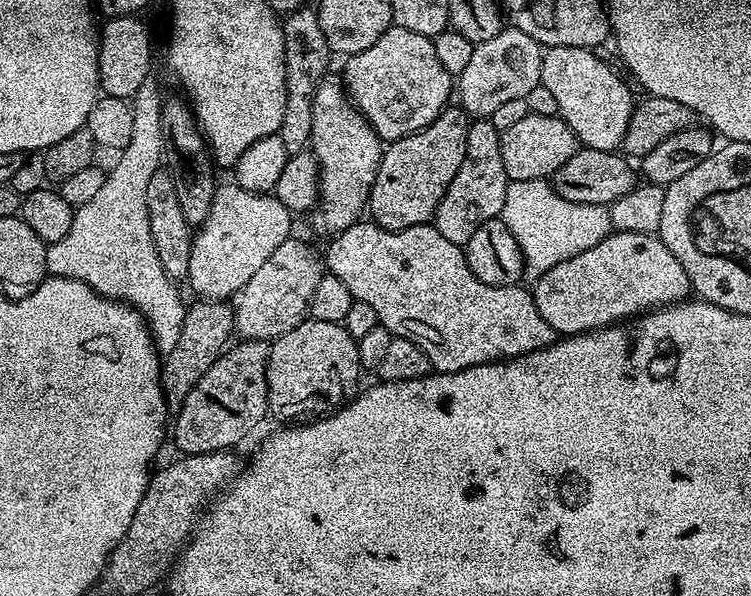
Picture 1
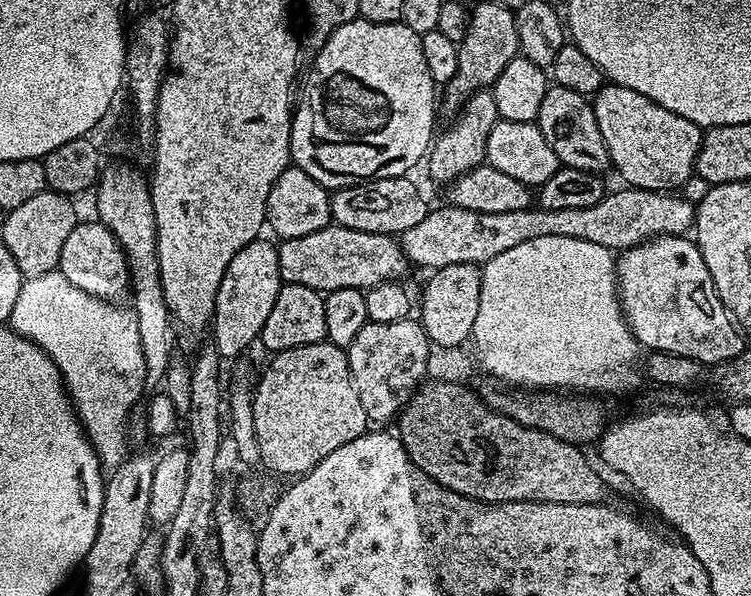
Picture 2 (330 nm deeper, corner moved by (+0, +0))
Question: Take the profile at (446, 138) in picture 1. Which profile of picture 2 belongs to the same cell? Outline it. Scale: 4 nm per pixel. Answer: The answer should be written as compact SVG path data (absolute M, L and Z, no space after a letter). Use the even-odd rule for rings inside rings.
M480 4L471 9L468 17L466 38L459 44L458 74L450 78L448 84L442 88L442 112L448 118L455 117L456 113L464 107L464 103L475 92L491 89L492 83L506 70L506 62L510 62L518 55L518 28L516 26L516 13L503 4Z

